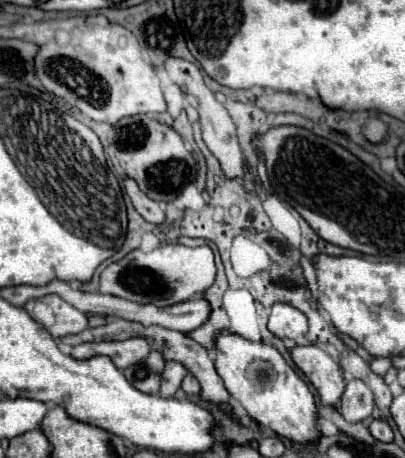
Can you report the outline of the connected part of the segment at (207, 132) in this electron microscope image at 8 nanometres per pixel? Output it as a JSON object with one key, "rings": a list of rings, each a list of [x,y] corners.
{"rings":[[[168,59],[166,65],[164,65],[168,77],[182,89],[186,101],[196,107],[198,115],[200,115],[200,127],[202,127],[202,139],[204,143],[208,145],[208,149],[212,151],[212,155],[220,161],[222,165],[222,171],[228,179],[242,179],[246,175],[246,161],[244,161],[244,155],[240,151],[240,145],[238,145],[238,137],[236,137],[236,125],[232,121],[232,117],[228,115],[226,107],[222,103],[218,103],[214,99],[214,93],[204,85],[204,79],[202,79],[202,73],[200,69],[186,61],[186,59]]]}

